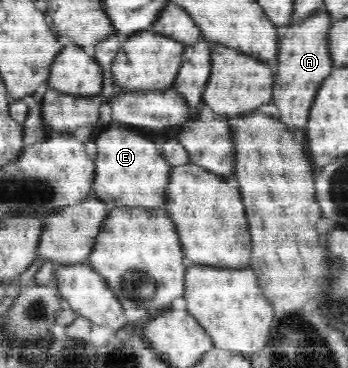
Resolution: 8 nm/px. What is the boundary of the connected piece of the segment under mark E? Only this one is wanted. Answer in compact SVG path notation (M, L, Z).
M112 124L106 131L99 134L94 140L97 146L97 176L93 189L95 189L96 198L102 199L110 204L110 207L144 207L156 208L163 207L168 202L169 176L172 175L172 165L161 156L161 150L157 148L155 142L149 138L143 138L140 134L127 132L126 126L117 126Z

